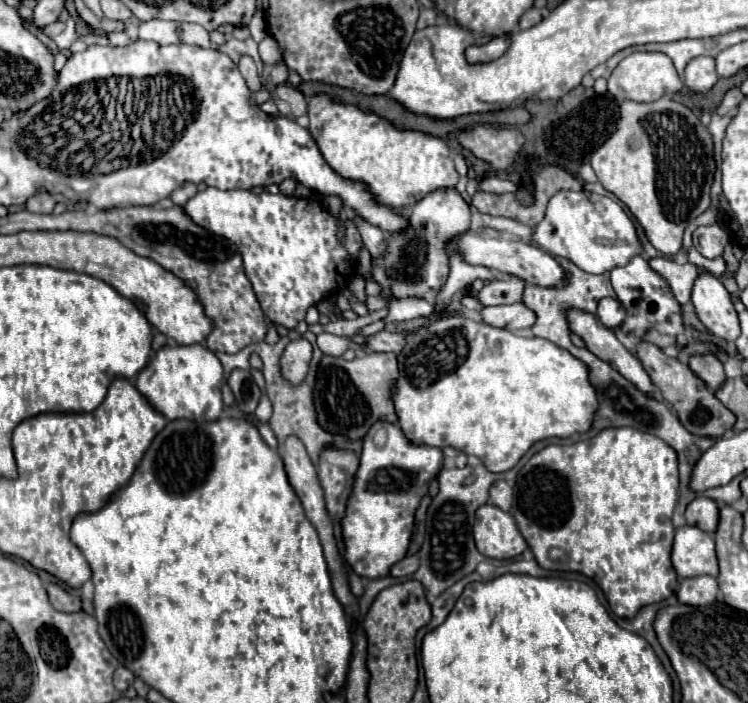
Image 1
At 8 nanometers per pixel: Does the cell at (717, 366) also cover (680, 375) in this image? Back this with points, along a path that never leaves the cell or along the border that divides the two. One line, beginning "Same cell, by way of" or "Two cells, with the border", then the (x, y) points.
Two cells, with the border (685, 359), (689, 369), (714, 392)

